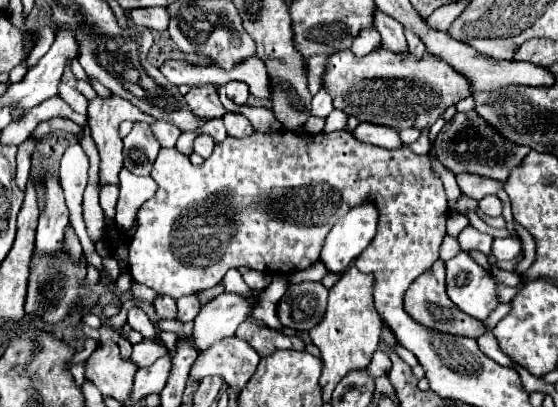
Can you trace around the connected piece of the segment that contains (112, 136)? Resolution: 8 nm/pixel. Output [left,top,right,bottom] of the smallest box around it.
[88,94,156,184]

